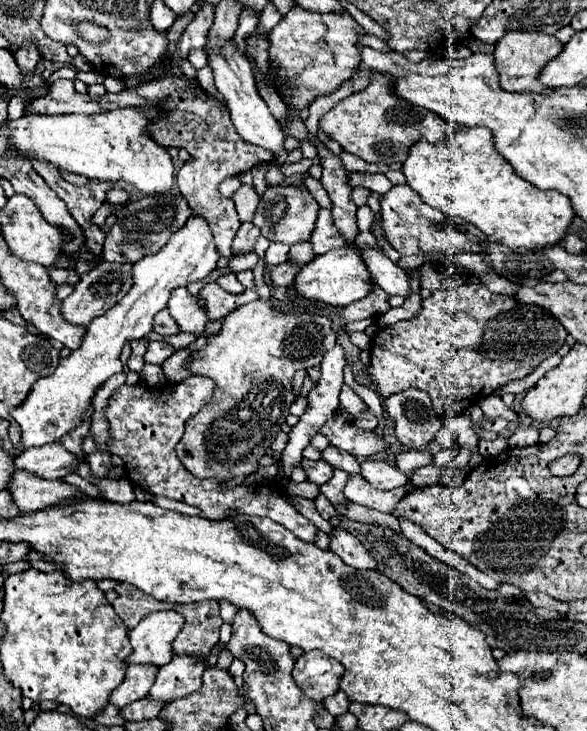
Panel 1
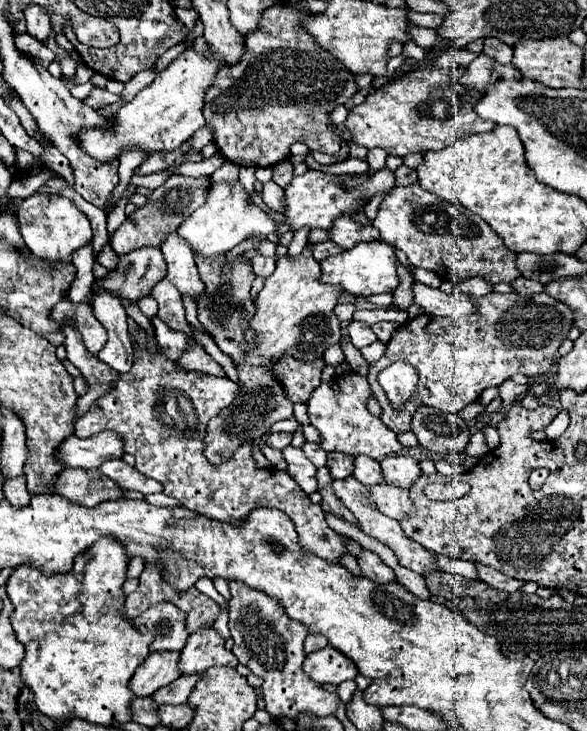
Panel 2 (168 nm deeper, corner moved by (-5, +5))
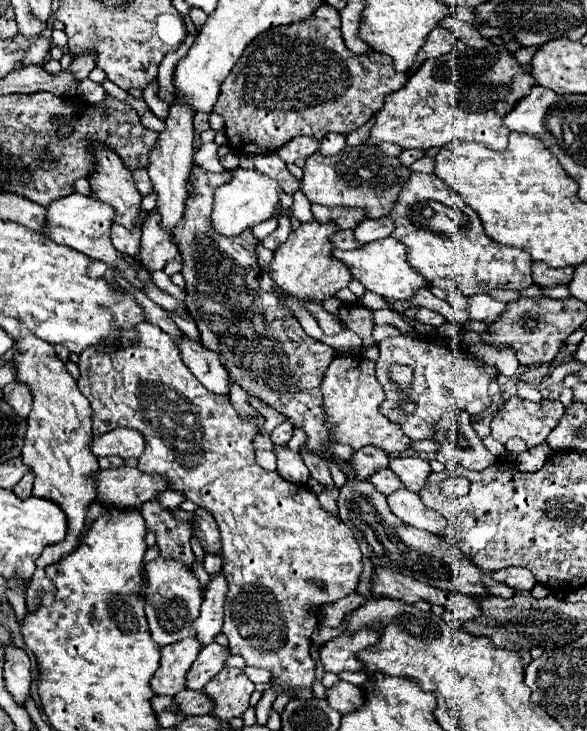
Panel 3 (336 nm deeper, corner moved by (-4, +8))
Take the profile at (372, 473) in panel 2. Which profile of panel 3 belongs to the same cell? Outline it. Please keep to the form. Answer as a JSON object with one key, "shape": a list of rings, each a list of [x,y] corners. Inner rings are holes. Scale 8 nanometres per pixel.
{"shape":[[[389,468],[377,470],[377,472],[369,478],[369,482],[371,482],[381,494],[385,494],[385,496],[389,496],[391,492],[395,492],[395,490],[401,488],[401,482],[397,480],[397,476],[393,476],[393,472],[391,472]]]}

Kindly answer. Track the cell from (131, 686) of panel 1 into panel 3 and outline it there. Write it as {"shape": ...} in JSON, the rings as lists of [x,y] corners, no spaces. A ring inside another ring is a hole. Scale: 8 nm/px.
{"shape":[[[187,638],[161,648],[161,662],[151,678],[151,690],[155,694],[173,696],[185,688],[185,672],[195,662],[201,644],[195,638]]]}

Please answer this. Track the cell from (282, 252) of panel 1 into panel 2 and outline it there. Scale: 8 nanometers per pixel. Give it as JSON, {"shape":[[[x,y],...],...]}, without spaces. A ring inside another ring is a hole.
{"shape":[[[303,227],[295,232],[294,237],[292,239],[291,244],[289,245],[290,252],[298,253],[298,255],[302,252],[302,249],[305,247],[308,242],[308,235],[310,229],[307,227]]]}

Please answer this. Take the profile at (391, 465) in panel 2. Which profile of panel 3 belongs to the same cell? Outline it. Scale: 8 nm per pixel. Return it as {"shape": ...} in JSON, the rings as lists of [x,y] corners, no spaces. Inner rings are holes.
{"shape":[[[405,456],[405,458],[391,458],[389,468],[395,476],[403,482],[403,486],[411,492],[419,492],[431,474],[431,466],[427,460],[419,456]]]}

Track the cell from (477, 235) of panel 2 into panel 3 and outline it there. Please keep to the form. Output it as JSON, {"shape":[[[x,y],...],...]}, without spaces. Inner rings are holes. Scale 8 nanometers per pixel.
{"shape":[[[411,174],[409,182],[403,186],[397,202],[393,204],[389,216],[393,218],[395,230],[393,238],[405,244],[407,248],[407,260],[417,272],[427,278],[431,286],[451,290],[451,288],[461,288],[463,296],[473,296],[473,294],[483,294],[489,288],[509,288],[509,290],[521,290],[533,284],[531,280],[531,260],[527,252],[521,252],[519,248],[509,248],[501,246],[495,240],[491,240],[481,224],[481,218],[477,212],[473,212],[453,188],[449,188],[441,178],[435,174]],[[429,200],[441,202],[449,208],[461,210],[467,216],[467,226],[461,228],[461,232],[451,232],[451,234],[439,234],[433,232],[421,216],[421,210]]]}

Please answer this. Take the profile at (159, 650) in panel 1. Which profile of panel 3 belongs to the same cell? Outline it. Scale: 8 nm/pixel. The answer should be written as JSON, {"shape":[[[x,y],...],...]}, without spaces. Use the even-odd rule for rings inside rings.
{"shape":[[[155,558],[153,562],[145,564],[145,570],[149,580],[145,596],[145,614],[149,620],[151,638],[159,646],[167,646],[193,636],[191,624],[199,616],[199,606],[203,602],[203,588],[195,578],[195,572],[187,570],[181,562],[167,558]]]}

